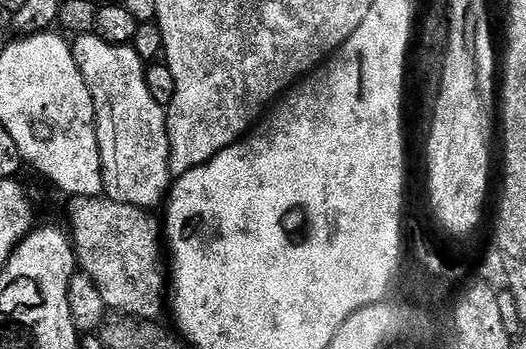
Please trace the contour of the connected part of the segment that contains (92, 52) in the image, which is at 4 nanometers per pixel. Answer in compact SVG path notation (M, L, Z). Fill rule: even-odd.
M96 32L86 33L78 36L72 42L73 58L77 60L79 71L83 75L83 79L87 83L87 87L91 91L91 99L95 107L95 119L97 120L97 138L99 139L99 151L101 152L101 170L103 171L103 179L105 180L104 196L109 197L112 201L119 203L127 203L128 205L136 205L146 211L152 210L152 205L157 200L162 200L163 194L166 194L171 187L171 174L169 171L169 141L168 141L168 123L166 121L166 106L160 105L155 99L155 95L151 95L151 91L147 85L145 78L146 62L141 62L141 57L132 49L132 44L113 45L110 41L105 41L102 37L97 36Z

